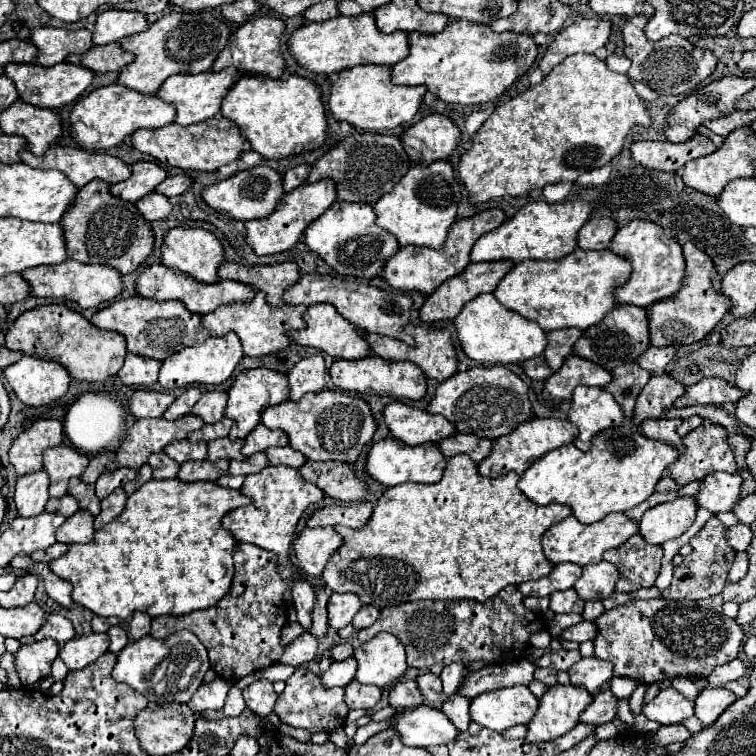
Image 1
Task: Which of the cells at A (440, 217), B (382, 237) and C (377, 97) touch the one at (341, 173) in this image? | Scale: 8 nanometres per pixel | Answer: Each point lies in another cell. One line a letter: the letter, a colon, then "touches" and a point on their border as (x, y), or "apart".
A: touches (393, 186)
B: touches (355, 202)
C: touches (365, 131)

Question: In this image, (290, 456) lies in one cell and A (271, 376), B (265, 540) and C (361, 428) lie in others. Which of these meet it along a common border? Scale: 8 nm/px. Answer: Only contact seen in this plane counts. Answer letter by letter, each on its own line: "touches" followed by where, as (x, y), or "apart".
A: apart
B: touches (285, 465)
C: touches (299, 450)

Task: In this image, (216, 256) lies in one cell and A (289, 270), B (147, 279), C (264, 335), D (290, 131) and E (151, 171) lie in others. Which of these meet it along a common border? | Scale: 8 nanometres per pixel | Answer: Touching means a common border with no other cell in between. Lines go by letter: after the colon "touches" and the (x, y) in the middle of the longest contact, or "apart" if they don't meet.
A: touches (218, 270)
B: touches (188, 274)
C: apart
D: apart
E: apart

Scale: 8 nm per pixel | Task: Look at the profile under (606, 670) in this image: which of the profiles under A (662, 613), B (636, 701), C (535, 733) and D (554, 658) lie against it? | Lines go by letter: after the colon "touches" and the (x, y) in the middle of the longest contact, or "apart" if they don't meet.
A: touches (606, 660)
B: apart
C: touches (584, 688)
D: touches (574, 663)

